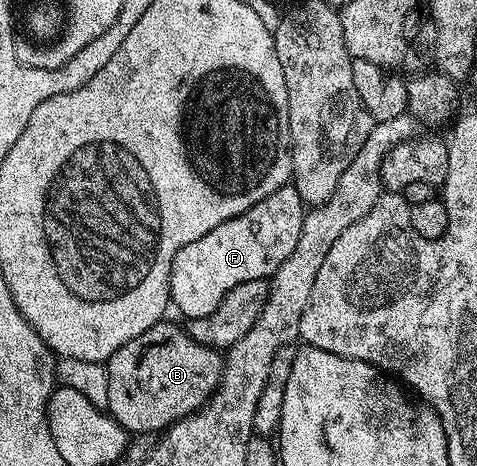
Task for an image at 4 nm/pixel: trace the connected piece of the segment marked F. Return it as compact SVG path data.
M292 185L268 193L264 201L256 201L252 209L216 225L212 233L204 233L200 241L192 241L174 255L170 274L170 301L187 320L208 317L220 301L236 285L244 281L270 279L296 249L307 208L300 193Z

